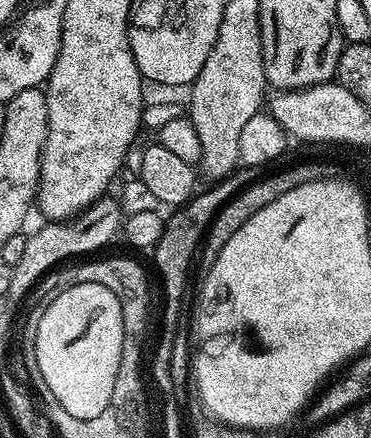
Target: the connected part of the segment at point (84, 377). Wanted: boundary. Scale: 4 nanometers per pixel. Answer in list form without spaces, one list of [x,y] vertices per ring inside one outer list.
[[[84,282],[59,293],[58,297],[50,305],[41,309],[40,314],[42,314],[42,317],[39,318],[38,325],[32,328],[32,335],[34,338],[36,366],[40,370],[41,383],[46,383],[47,390],[54,395],[55,402],[63,408],[63,413],[66,416],[87,420],[88,418],[96,418],[96,414],[104,414],[104,410],[110,407],[110,399],[116,383],[116,374],[120,366],[120,350],[124,346],[124,318],[120,314],[120,302],[116,298],[116,294],[112,294],[112,290],[108,290],[108,286],[96,286],[96,282]]]

